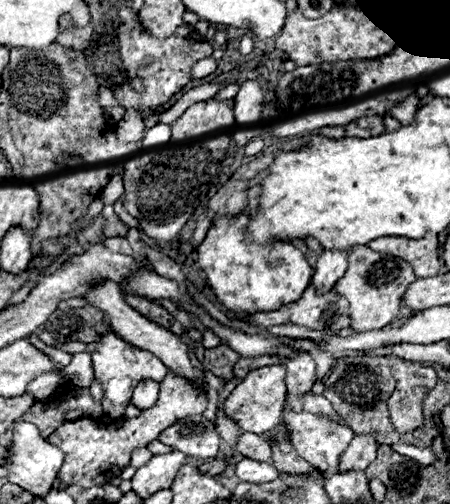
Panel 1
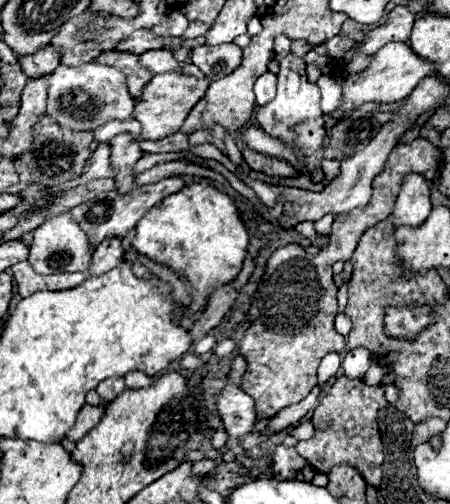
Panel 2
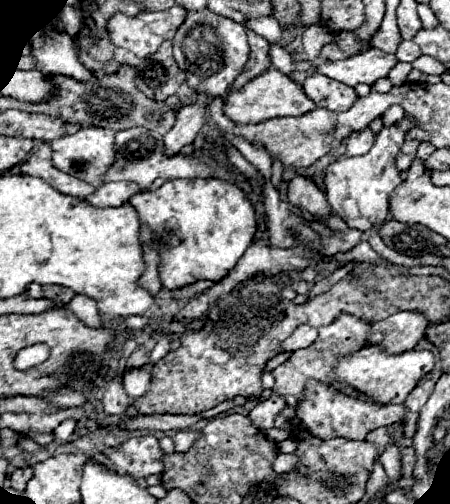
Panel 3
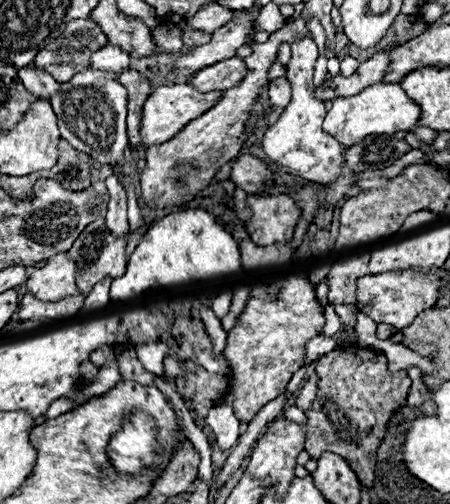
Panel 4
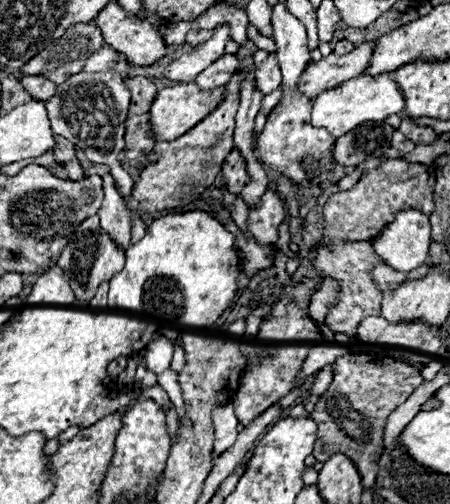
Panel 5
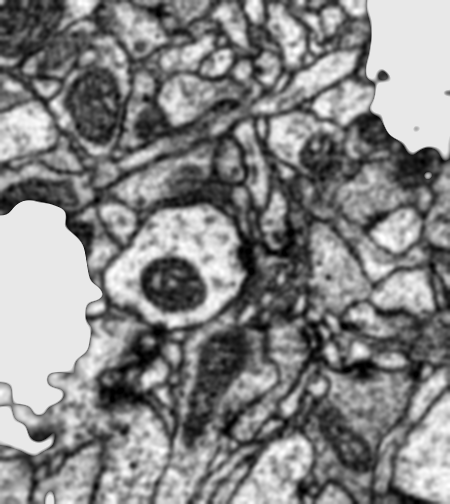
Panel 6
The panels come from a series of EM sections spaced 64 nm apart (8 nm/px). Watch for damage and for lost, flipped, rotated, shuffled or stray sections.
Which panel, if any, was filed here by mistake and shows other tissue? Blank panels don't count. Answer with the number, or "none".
none

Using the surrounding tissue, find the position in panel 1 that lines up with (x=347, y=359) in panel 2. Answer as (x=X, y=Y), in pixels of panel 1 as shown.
(x=138, y=137)

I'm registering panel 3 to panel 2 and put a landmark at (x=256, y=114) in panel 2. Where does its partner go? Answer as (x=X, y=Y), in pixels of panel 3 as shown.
(x=331, y=158)

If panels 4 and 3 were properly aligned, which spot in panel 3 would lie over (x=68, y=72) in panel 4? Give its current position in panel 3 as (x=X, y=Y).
(x=214, y=9)

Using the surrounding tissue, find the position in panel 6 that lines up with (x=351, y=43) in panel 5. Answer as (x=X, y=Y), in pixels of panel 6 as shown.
(x=353, y=39)

